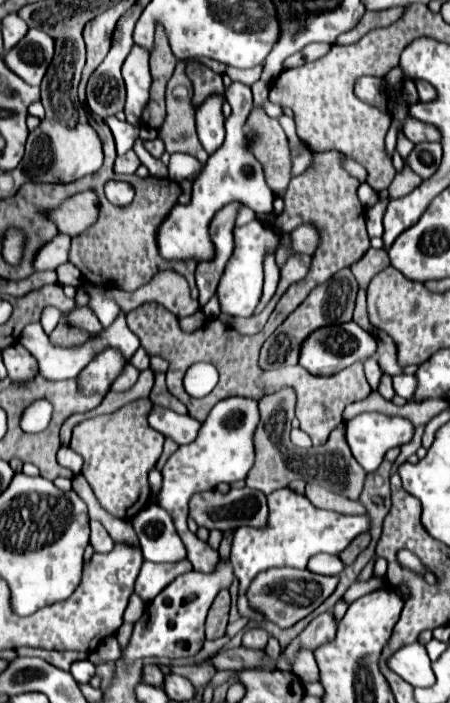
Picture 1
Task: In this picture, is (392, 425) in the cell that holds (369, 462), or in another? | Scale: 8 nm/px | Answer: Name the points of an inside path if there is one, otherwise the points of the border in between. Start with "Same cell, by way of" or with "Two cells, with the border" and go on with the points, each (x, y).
Same cell, by way of (377, 444)

